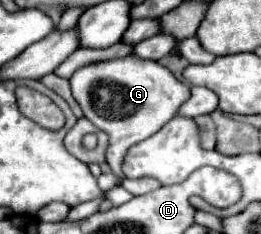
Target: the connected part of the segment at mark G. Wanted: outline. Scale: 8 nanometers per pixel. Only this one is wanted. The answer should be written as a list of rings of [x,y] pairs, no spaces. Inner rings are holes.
[[[137,55],[81,67],[71,77],[71,91],[75,101],[81,105],[83,115],[109,135],[107,163],[119,183],[125,179],[121,165],[129,147],[155,135],[189,99],[189,85],[175,79],[173,73],[157,61],[139,59]]]

